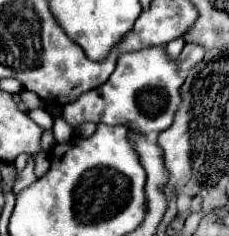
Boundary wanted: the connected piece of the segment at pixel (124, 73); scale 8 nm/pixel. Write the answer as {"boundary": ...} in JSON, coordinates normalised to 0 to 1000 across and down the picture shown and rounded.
{"boundary":[[[716,199],[550,225],[515,250],[507,301],[445,369],[367,394],[349,419],[297,436],[271,462],[271,504],[288,504],[288,521],[314,538],[402,513],[402,521],[463,521],[463,530],[603,530],[620,564],[707,555],[734,547],[786,445],[795,343],[803,335],[786,326],[769,275],[734,250]]]}

